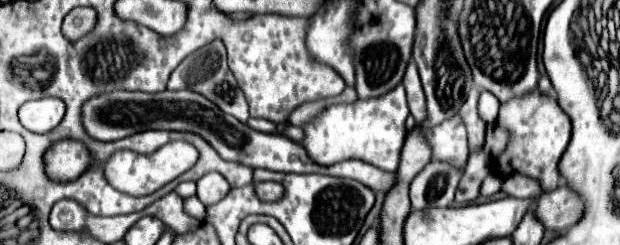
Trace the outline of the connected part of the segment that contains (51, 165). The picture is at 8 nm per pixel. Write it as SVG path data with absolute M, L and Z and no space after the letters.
M62 139L44 153L44 171L50 181L68 183L88 171L92 157L88 147L78 139Z

